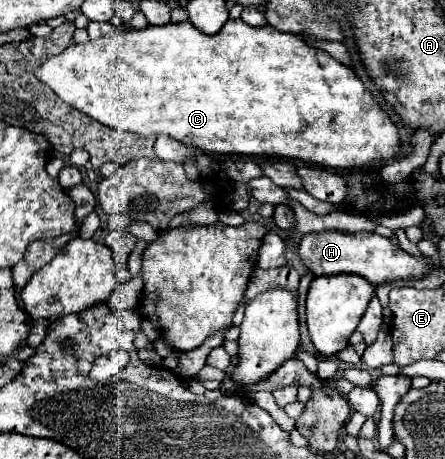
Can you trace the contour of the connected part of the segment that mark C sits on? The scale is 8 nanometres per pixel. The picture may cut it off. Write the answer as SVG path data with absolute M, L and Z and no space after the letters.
M230 19L216 35L200 33L190 21L184 23L166 23L166 25L148 25L146 29L128 29L126 33L112 31L110 35L104 35L100 39L90 39L88 43L70 45L62 53L50 57L46 63L42 63L36 69L36 77L48 85L64 103L72 105L80 113L86 113L94 121L100 121L102 125L114 127L118 131L130 131L138 137L170 137L186 147L200 149L208 155L274 155L274 157L286 157L286 159L298 159L304 163L320 165L320 167L332 167L332 169L366 169L372 167L372 163L388 163L396 159L402 151L402 143L398 141L398 127L388 119L388 115L378 107L370 91L364 87L364 83L354 75L354 71L340 61L332 59L326 51L314 49L306 45L302 39L294 37L292 33L276 31L270 25L264 27L250 27L242 19Z

